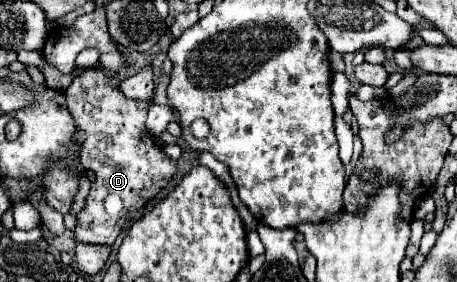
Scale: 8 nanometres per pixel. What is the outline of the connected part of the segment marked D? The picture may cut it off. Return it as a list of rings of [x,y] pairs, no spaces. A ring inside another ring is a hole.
[[[86,68],[82,74],[78,74],[68,90],[64,92],[68,100],[70,114],[76,124],[76,134],[72,140],[80,144],[80,164],[86,170],[94,170],[94,182],[88,194],[86,208],[78,214],[78,226],[74,230],[76,240],[84,244],[114,244],[114,240],[120,236],[122,228],[128,226],[130,220],[144,208],[150,200],[158,196],[162,188],[168,186],[170,178],[178,174],[178,166],[174,160],[170,160],[162,148],[158,146],[156,138],[146,130],[146,114],[150,102],[146,100],[130,100],[120,92],[120,78],[106,68]]]

